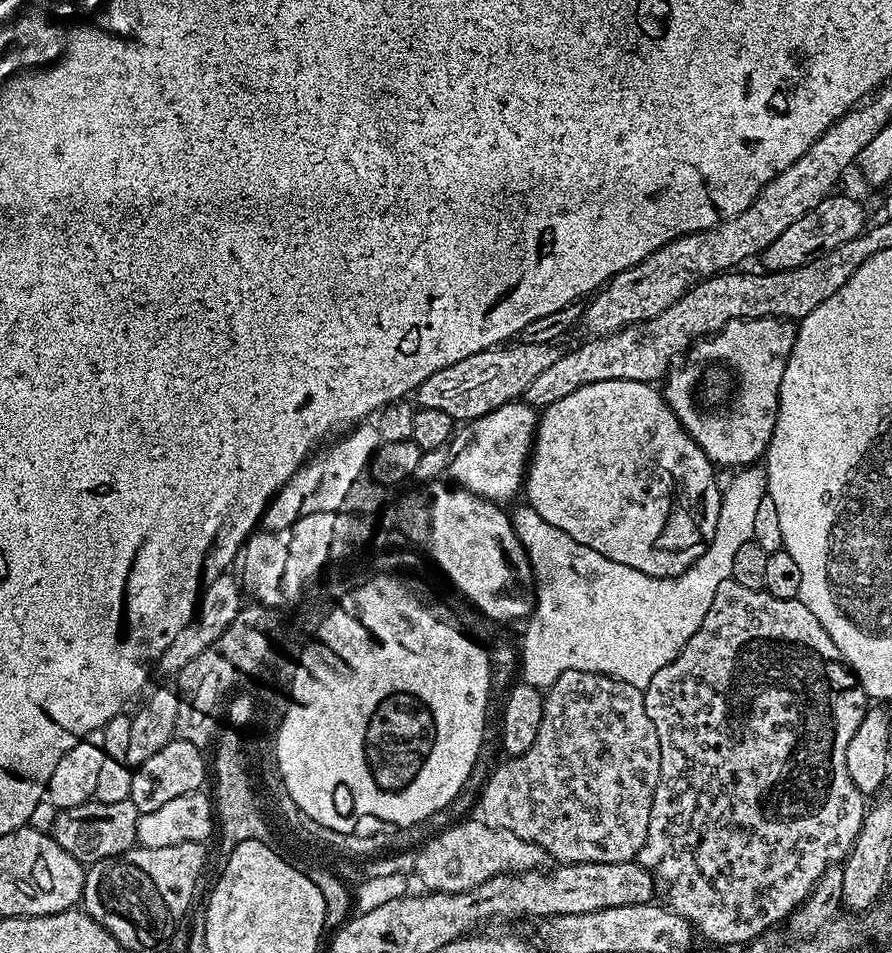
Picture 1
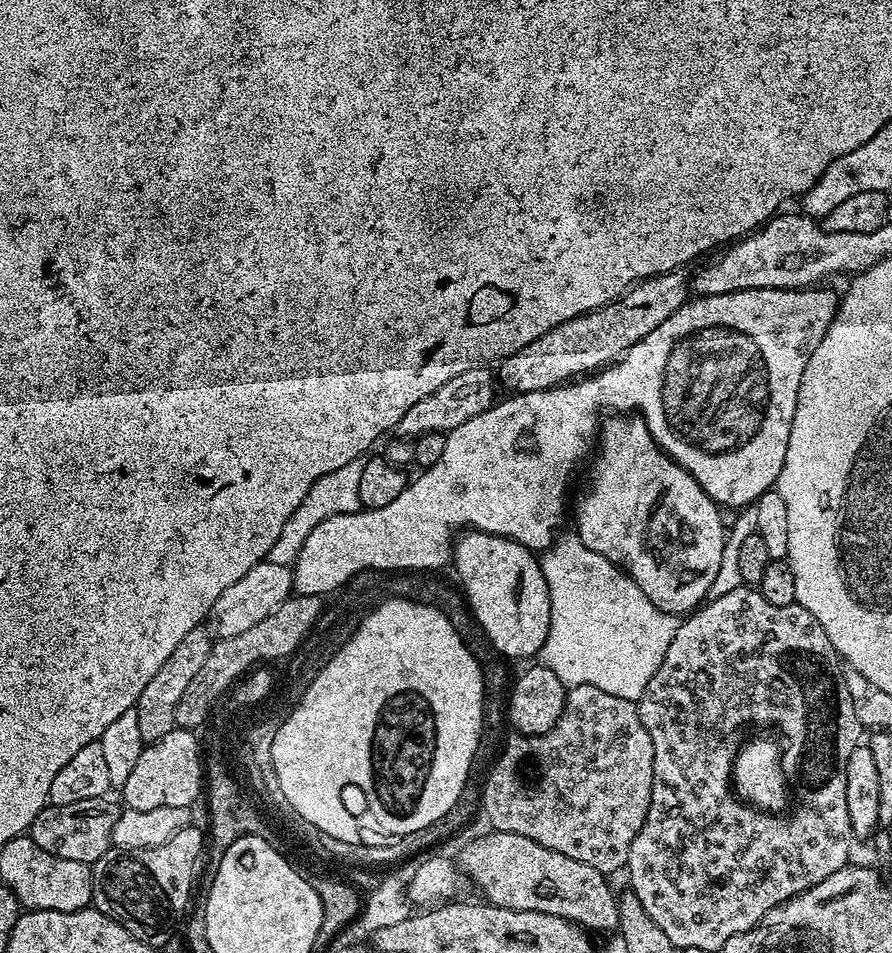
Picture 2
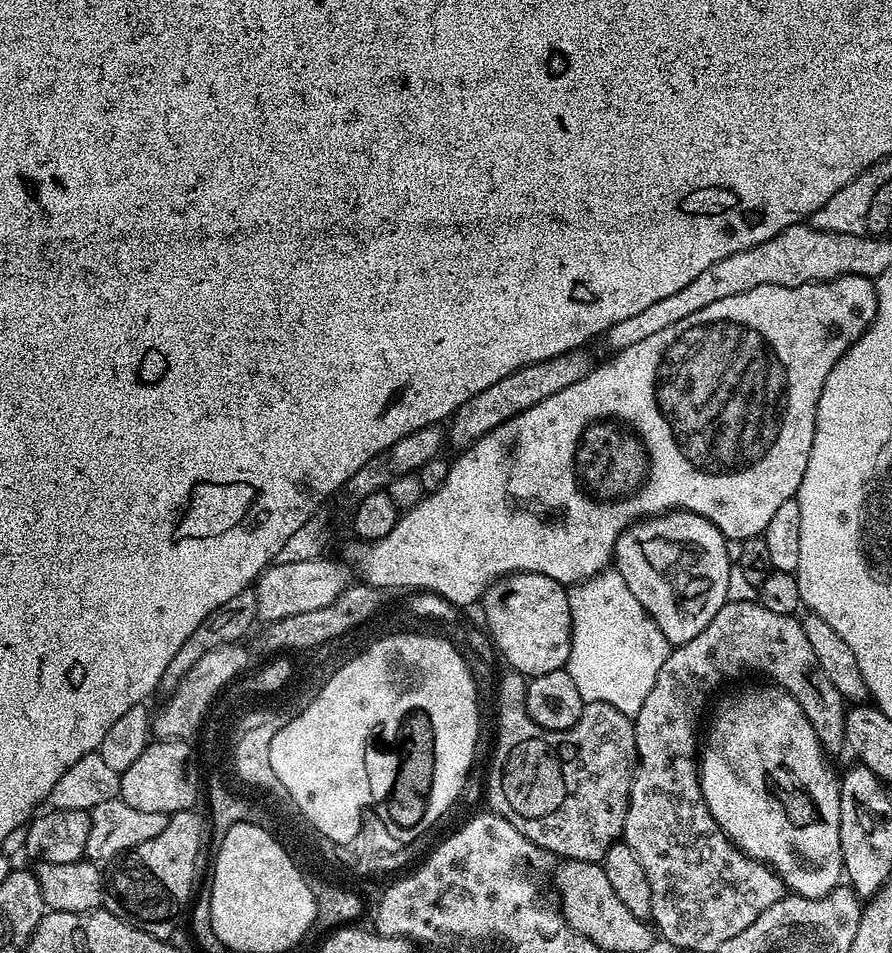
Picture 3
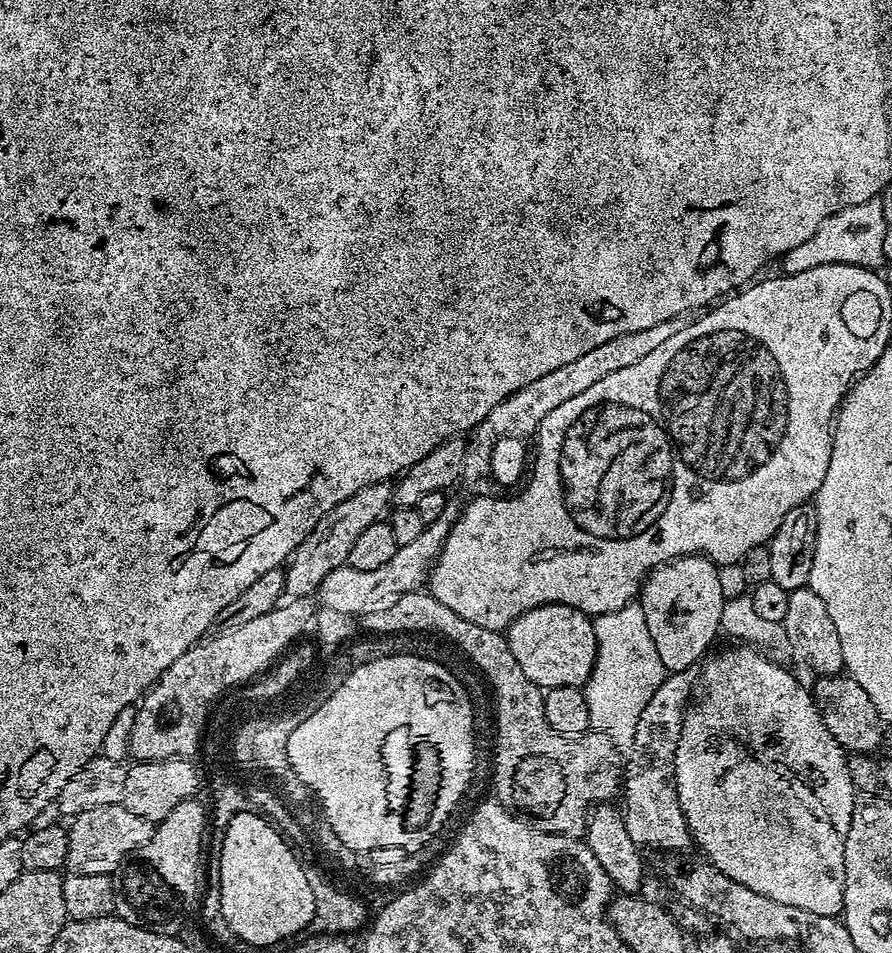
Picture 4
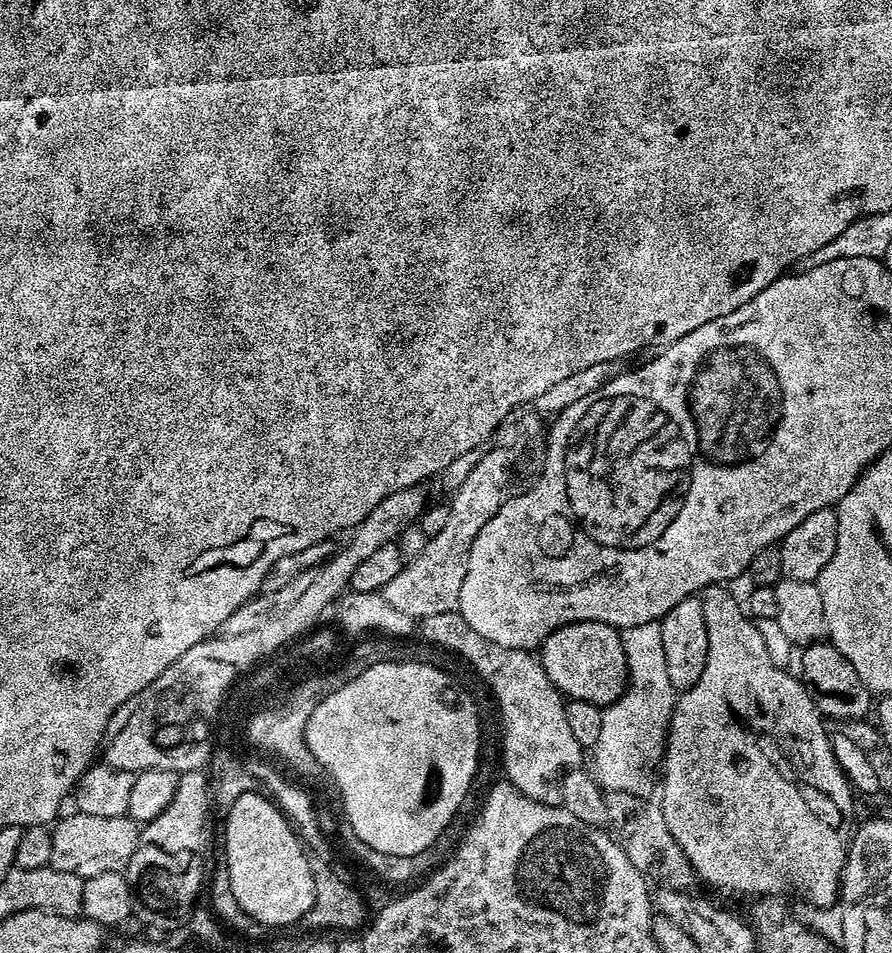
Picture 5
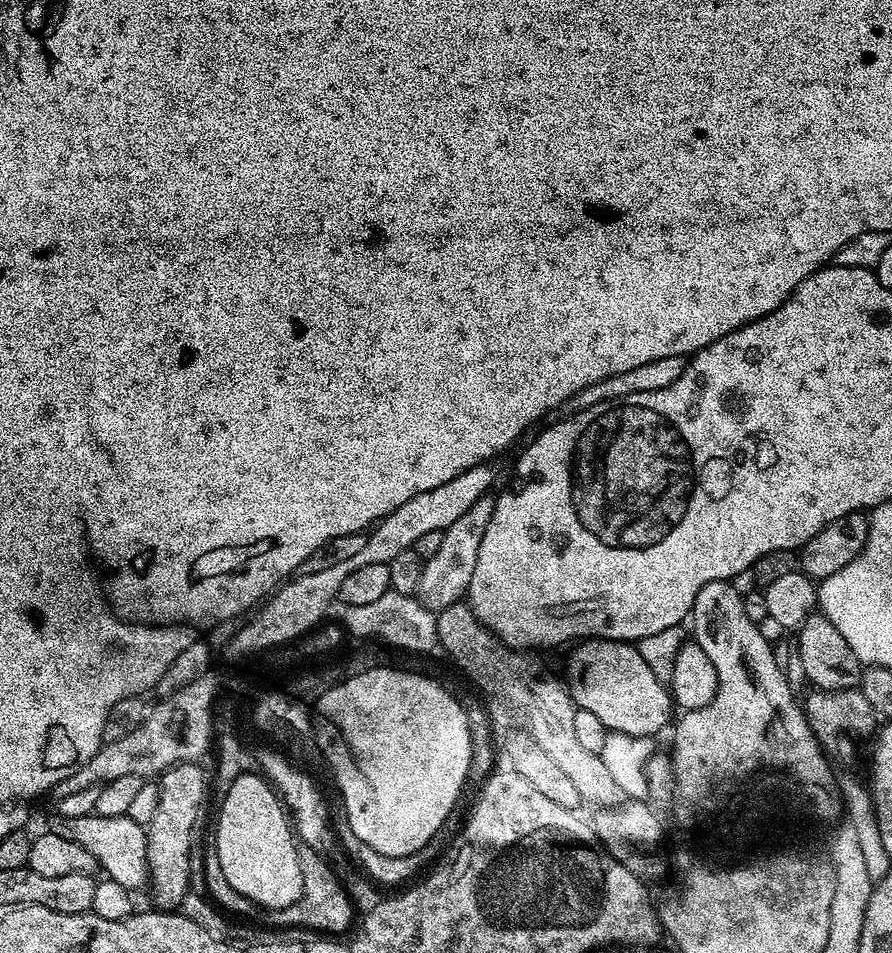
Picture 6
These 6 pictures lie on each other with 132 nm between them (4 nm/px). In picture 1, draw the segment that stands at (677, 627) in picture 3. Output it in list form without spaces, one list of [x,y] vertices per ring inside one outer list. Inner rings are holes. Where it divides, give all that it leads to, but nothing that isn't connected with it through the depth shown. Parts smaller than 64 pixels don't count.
[[[613,382],[611,384],[591,384],[590,386],[582,386],[580,392],[569,394],[567,398],[561,398],[559,402],[554,402],[554,406],[543,409],[539,413],[536,421],[536,441],[532,444],[532,454],[528,461],[526,475],[524,477],[524,487],[522,489],[523,495],[526,497],[528,507],[540,513],[540,517],[550,522],[550,526],[558,526],[558,530],[562,530],[562,534],[570,534],[574,538],[574,542],[578,542],[582,546],[590,546],[590,550],[598,550],[598,554],[602,554],[606,558],[610,558],[614,562],[622,562],[626,566],[630,566],[634,570],[638,570],[647,576],[654,578],[662,578],[663,580],[675,578],[682,575],[684,569],[692,567],[693,563],[698,559],[705,550],[708,549],[708,543],[714,538],[714,530],[716,529],[716,514],[720,511],[720,496],[718,495],[718,488],[716,492],[716,472],[717,469],[713,467],[712,460],[704,457],[702,446],[698,446],[698,442],[694,442],[694,438],[690,438],[690,434],[679,424],[676,415],[672,415],[673,409],[663,400],[659,391],[654,390],[652,384],[634,384],[631,382]]]

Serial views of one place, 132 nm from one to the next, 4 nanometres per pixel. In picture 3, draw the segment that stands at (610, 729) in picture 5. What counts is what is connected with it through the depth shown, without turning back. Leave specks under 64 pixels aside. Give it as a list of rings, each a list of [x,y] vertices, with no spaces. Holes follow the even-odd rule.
[[[605,570],[588,580],[581,580],[569,591],[568,606],[572,615],[572,645],[568,654],[566,670],[570,674],[570,678],[574,678],[574,686],[578,686],[578,694],[585,702],[609,704],[614,706],[614,710],[618,710],[626,717],[636,717],[638,710],[642,710],[642,702],[646,702],[646,694],[650,694],[650,686],[654,686],[654,678],[658,678],[658,670],[662,670],[662,662],[666,662],[670,651],[668,639],[662,634],[662,630],[658,630],[658,626],[648,616],[648,613],[644,611],[638,598],[634,598],[634,594],[630,594],[630,586],[626,582],[622,582],[622,574],[619,570]]]

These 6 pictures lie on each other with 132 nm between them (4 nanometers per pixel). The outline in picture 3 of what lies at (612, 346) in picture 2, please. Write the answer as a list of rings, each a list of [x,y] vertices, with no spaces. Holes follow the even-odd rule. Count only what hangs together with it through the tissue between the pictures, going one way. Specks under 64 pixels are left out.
[[[584,350],[567,352],[565,356],[555,356],[506,374],[506,378],[498,378],[494,386],[486,386],[482,394],[474,394],[452,413],[446,428],[447,439],[449,441],[452,439],[456,450],[469,448],[475,440],[482,438],[491,428],[502,426],[502,422],[542,402],[542,398],[550,398],[550,394],[558,394],[558,390],[566,390],[566,386],[574,386],[574,382],[586,378],[586,374],[594,367],[594,360],[591,360],[586,353],[587,351]]]

